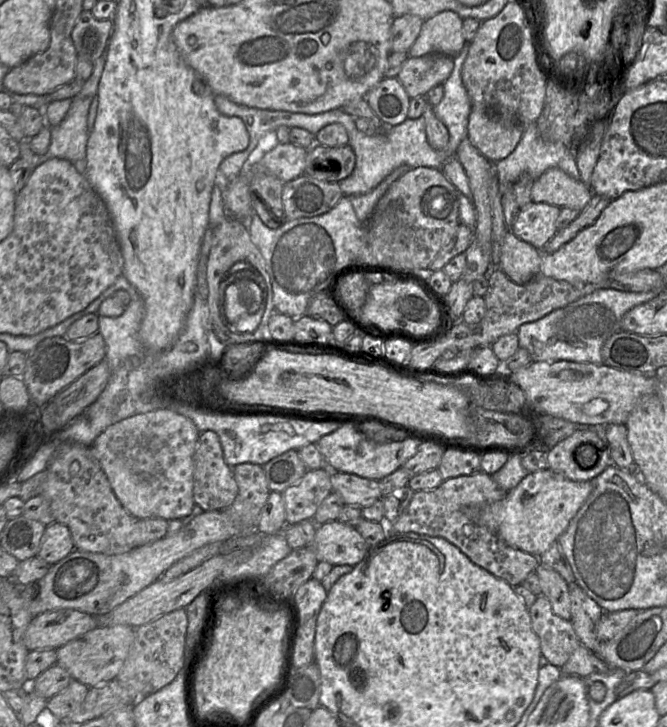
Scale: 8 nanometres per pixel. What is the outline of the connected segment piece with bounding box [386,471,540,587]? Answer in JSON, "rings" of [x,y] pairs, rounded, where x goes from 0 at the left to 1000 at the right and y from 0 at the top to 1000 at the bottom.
{"rings":[[[723,648],[675,657],[664,660],[648,674],[622,675],[603,707],[592,718],[579,724],[583,733],[622,732],[666,740],[687,752],[711,776],[768,807],[775,807],[796,787],[804,785],[810,774],[807,766],[759,748],[735,728],[714,721],[693,704],[694,697],[736,693],[754,686],[759,680],[735,653]]]}

